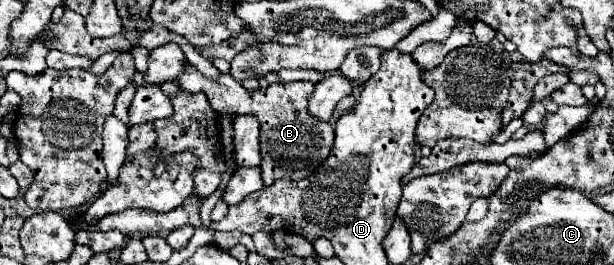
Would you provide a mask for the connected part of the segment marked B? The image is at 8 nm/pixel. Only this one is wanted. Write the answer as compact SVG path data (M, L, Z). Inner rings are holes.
M193 66L187 68L185 74L179 76L181 88L187 92L205 92L209 104L219 114L245 116L251 114L261 124L261 176L263 184L271 186L275 180L301 180L311 176L323 160L329 156L333 148L335 130L329 122L313 120L309 116L309 96L313 94L313 82L287 82L287 84L271 84L265 90L245 90L233 76L221 74L217 82L205 78Z

